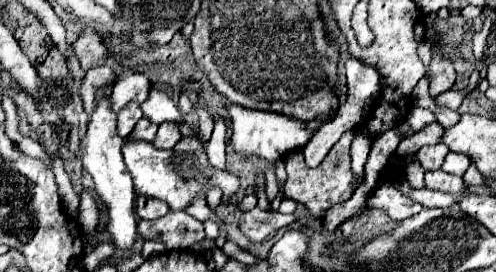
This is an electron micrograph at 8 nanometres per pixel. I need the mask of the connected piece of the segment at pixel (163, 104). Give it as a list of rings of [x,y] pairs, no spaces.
[[[152,88],[148,100],[142,104],[142,112],[152,122],[176,122],[180,126],[180,130],[182,130],[182,138],[188,138],[188,136],[194,136],[196,134],[196,130],[186,124],[184,114],[170,100],[170,96],[164,94],[158,88]]]

